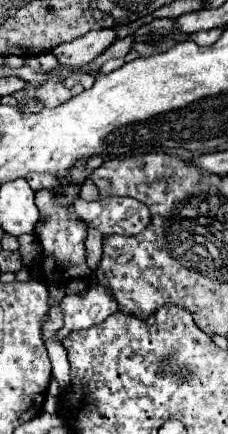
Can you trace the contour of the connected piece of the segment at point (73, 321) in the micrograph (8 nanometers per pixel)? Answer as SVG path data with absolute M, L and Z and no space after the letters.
M90 282L84 292L66 296L60 306L64 310L64 328L58 330L58 340L64 340L74 330L90 328L98 322L104 322L118 310L110 290L100 282Z

